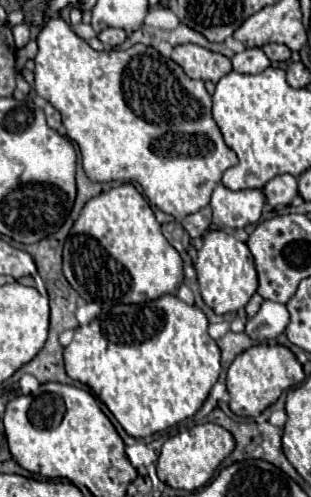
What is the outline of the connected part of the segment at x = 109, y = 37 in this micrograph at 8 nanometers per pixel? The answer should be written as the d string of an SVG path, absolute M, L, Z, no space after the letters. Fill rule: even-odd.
M106 28L98 34L98 40L108 48L116 48L126 40L126 34L122 28Z

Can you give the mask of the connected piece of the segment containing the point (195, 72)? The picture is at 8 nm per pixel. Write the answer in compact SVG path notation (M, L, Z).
M196 44L176 46L172 60L182 66L182 70L194 80L212 80L214 84L232 70L232 64L226 56L200 48Z

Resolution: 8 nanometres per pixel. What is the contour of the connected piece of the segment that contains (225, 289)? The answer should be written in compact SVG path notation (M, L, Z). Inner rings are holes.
M210 230L204 236L204 246L198 250L194 266L198 272L200 294L216 314L228 314L244 308L258 288L258 276L248 246L228 232Z

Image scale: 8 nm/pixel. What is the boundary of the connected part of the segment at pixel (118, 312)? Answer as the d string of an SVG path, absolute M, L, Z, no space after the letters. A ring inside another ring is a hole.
M174 294L144 304L118 304L108 314L100 314L90 324L74 330L74 340L64 348L66 372L70 378L86 384L130 436L144 438L194 416L208 398L220 374L220 350L206 330L208 318L204 312L178 300Z

